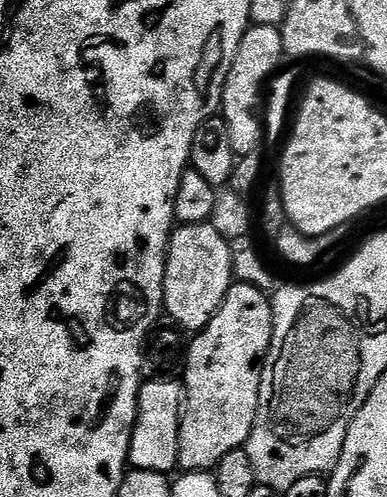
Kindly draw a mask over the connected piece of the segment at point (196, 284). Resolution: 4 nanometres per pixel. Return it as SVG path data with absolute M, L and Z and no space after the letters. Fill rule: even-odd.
M211 222L185 223L173 230L164 274L164 311L175 326L188 333L203 331L233 282L231 242Z

